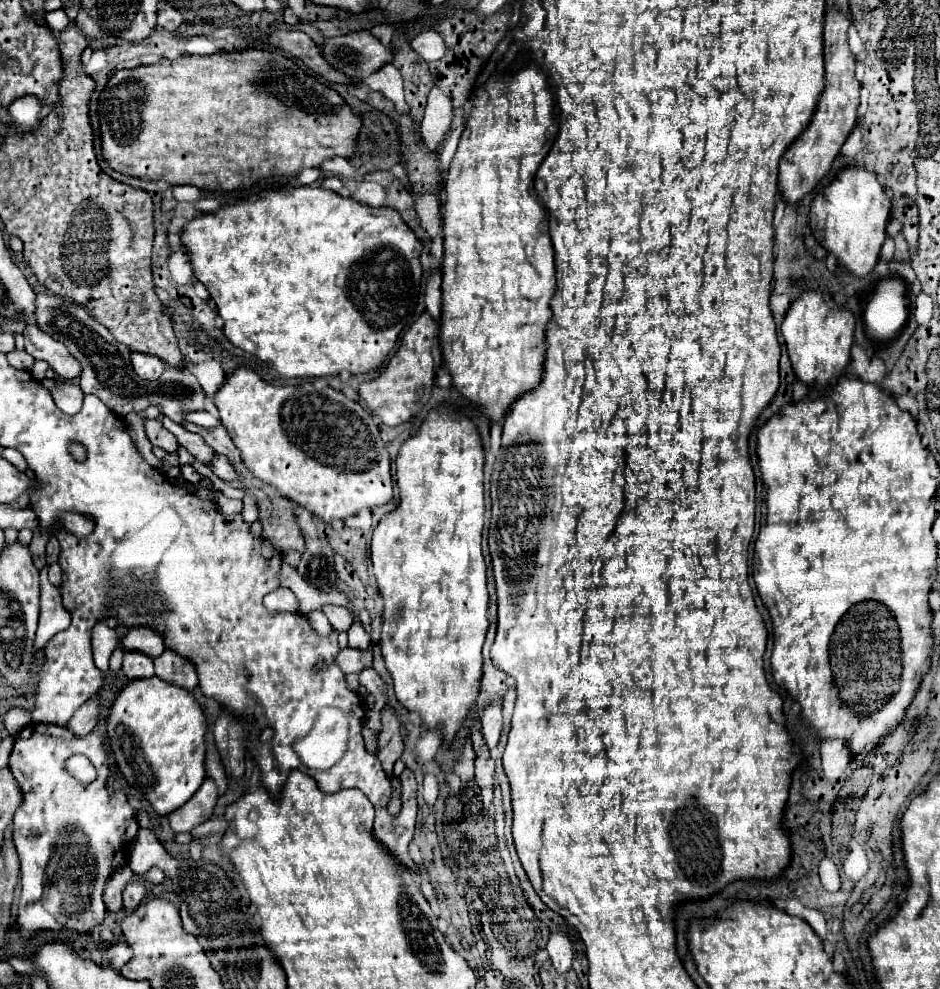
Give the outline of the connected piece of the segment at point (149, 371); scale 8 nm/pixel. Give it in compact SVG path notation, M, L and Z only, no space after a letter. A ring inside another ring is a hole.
M131 353L131 365L133 365L135 373L147 381L159 379L159 375L167 367L167 363L163 363L163 359L159 359L157 355L147 355L147 353Z

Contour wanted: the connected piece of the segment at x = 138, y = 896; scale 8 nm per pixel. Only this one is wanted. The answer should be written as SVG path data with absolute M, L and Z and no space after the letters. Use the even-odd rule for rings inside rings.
M133 875L131 881L127 883L125 891L123 891L123 905L127 909L135 909L145 897L145 883L141 875Z

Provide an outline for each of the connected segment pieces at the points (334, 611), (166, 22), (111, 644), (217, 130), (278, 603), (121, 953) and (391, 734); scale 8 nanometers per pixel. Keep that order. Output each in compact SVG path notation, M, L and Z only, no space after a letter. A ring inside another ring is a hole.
M325 605L321 611L327 615L329 623L331 623L337 631L347 631L347 629L351 627L351 623L353 623L353 615L351 615L351 609L349 609L349 607Z
M165 5L163 9L157 11L157 25L163 31L175 31L179 25L183 23L183 17L177 9L173 9L171 5Z
M103 621L95 623L93 629L91 629L91 645L93 645L95 665L103 673L109 671L109 657L111 657L111 651L115 649L115 645L117 645L117 639L119 637L117 637L115 629L105 625Z
M247 47L243 51L219 51L213 55L185 55L177 59L163 59L151 65L139 65L133 69L117 71L107 87L99 95L99 117L101 117L101 141L103 141L103 157L111 169L141 177L141 179L163 179L171 185L195 185L203 191L237 191L245 187L253 187L257 181L267 177L295 177L303 169L317 169L323 161L333 157L353 157L357 147L357 135L361 133L363 119L351 111L345 99L333 91L331 87L319 83L313 77L307 77L301 67L281 51L269 49L253 49Z
M277 587L269 595L265 595L265 607L269 611L297 611L297 599L291 589Z
M119 942L110 947L105 947L106 963L109 968L119 971L133 957L133 950L127 942Z
M385 705L383 715L381 715L381 731L377 733L377 759L381 759L383 771L387 775L393 775L393 763L401 757L403 751L403 739L399 733L399 719L395 711Z

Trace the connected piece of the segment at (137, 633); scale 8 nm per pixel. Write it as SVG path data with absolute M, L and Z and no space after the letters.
M133 627L129 629L129 633L123 639L123 647L125 649L137 649L143 651L147 655L161 655L165 649L165 639L157 629L149 629L149 627Z

